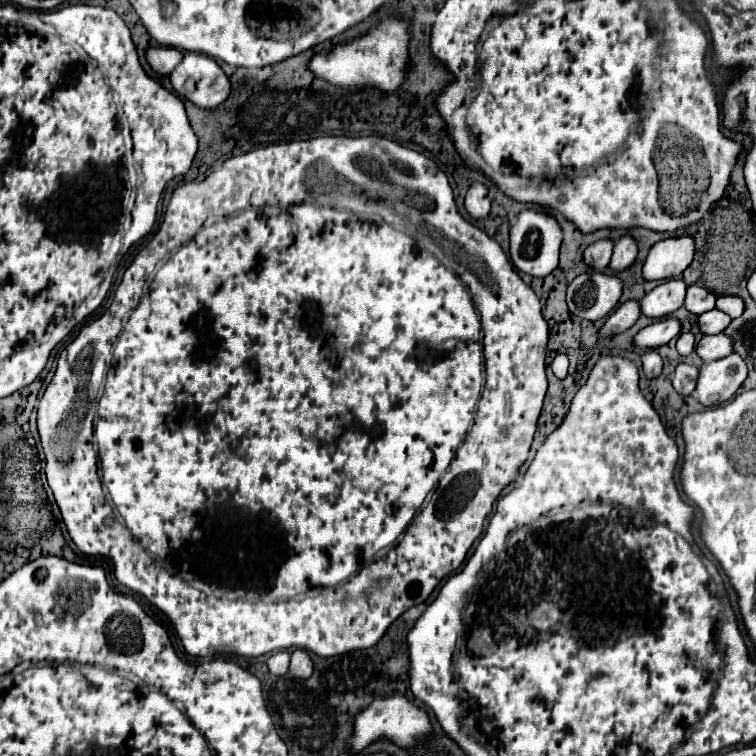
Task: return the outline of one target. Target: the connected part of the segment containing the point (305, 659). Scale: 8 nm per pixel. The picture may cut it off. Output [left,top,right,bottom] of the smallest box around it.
[290,650,312,678]

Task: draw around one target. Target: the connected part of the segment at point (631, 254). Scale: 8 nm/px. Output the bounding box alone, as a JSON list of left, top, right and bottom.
[610,236,638,270]

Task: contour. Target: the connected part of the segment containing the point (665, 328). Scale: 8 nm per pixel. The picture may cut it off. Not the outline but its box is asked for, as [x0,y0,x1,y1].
[634,318,682,350]

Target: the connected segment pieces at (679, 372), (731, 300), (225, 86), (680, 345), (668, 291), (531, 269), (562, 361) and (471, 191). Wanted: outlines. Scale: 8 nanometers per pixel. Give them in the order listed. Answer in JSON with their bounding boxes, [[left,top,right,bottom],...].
[[672,364,698,396],[716,296,744,318],[172,52,230,108],[676,332,694,356],[640,278,688,318],[510,208,562,278],[552,354,568,378],[466,182,490,220]]

